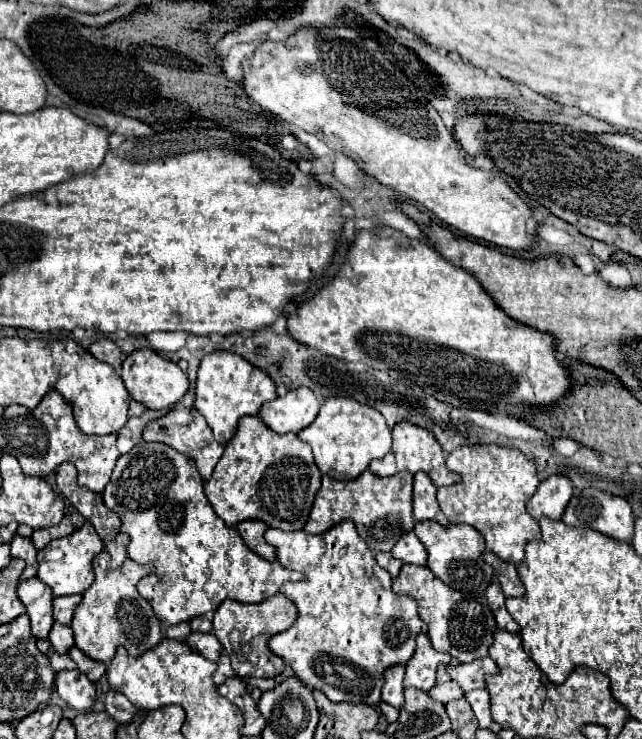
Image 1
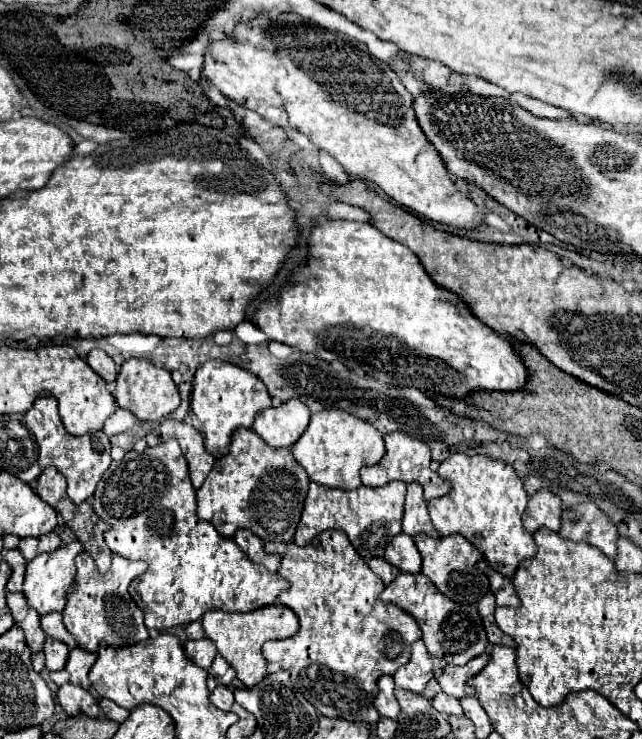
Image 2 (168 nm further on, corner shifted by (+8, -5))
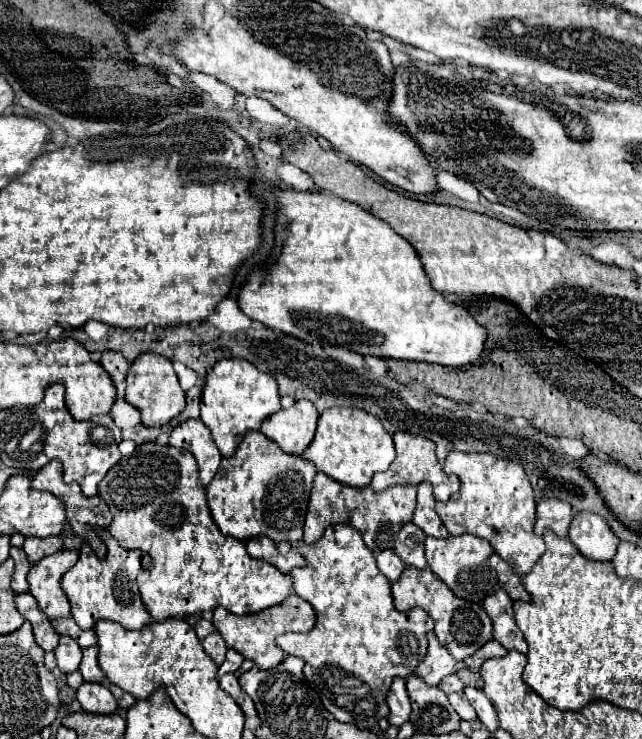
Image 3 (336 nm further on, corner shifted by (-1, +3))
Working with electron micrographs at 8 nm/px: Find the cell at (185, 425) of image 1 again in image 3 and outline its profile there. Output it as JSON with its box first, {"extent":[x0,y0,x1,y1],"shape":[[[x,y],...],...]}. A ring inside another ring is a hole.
{"extent":[170,419,220,485],"shape":[[[188,419],[182,421],[180,425],[176,425],[170,431],[170,445],[180,447],[190,451],[200,467],[200,481],[202,485],[208,485],[220,465],[220,451],[216,447],[216,443],[212,441],[212,435],[208,431],[208,427],[204,427],[204,423],[200,419]]]}

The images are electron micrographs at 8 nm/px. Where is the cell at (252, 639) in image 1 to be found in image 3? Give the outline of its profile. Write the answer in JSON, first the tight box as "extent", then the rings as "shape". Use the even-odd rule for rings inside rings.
{"extent":[212,593,316,669],"shape":[[[292,593],[286,601],[274,605],[274,607],[268,607],[264,611],[258,611],[258,613],[248,613],[248,615],[234,615],[224,607],[216,607],[212,623],[214,623],[216,631],[224,637],[228,649],[234,649],[234,651],[242,653],[244,659],[254,661],[254,665],[258,669],[272,669],[284,659],[284,653],[280,651],[280,647],[276,647],[274,639],[288,631],[308,633],[316,623],[316,615],[308,601],[304,601]]]}

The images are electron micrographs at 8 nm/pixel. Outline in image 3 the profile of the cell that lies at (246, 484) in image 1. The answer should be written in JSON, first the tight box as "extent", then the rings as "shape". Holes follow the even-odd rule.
{"extent":[206,431,316,543],"shape":[[[248,431],[244,435],[242,443],[238,445],[236,453],[222,459],[214,479],[206,487],[206,497],[208,497],[208,507],[212,513],[212,519],[216,521],[218,529],[224,535],[236,537],[240,541],[248,541],[250,537],[256,537],[256,535],[266,535],[276,543],[300,541],[314,475],[316,475],[316,467],[312,465],[310,459],[304,459],[304,457],[292,455],[292,453],[284,453],[264,433]]]}

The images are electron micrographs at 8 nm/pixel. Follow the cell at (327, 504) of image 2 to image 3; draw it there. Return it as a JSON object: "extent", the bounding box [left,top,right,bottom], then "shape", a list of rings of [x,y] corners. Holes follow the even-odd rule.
{"extent":[304,473,416,553],"shape":[[[316,473],[306,523],[304,523],[304,543],[314,543],[320,539],[320,529],[336,523],[348,523],[356,527],[362,533],[364,543],[370,551],[378,553],[384,549],[394,547],[394,539],[404,523],[412,521],[416,507],[416,487],[414,485],[396,485],[388,487],[386,491],[376,493],[370,485],[362,489],[344,487],[342,483],[336,483],[334,479],[328,479],[324,473]]]}

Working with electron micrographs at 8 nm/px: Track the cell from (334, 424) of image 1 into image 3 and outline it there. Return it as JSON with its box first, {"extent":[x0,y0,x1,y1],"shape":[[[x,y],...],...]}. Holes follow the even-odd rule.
{"extent":[302,407,394,487],"shape":[[[332,407],[320,413],[314,441],[302,453],[314,461],[316,469],[334,481],[350,487],[366,487],[376,471],[386,471],[394,461],[392,435],[382,427],[380,419],[356,407]]]}

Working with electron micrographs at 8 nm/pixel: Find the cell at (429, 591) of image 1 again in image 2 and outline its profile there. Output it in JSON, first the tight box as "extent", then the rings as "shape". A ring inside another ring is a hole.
{"extent":[379,573,489,665],"shape":[[[399,573],[395,581],[385,587],[379,599],[393,603],[399,609],[407,611],[409,615],[413,615],[423,631],[423,641],[427,645],[427,651],[433,657],[445,659],[449,665],[465,665],[473,657],[481,655],[489,645],[477,607],[459,605],[443,597],[439,589],[423,573]]]}

